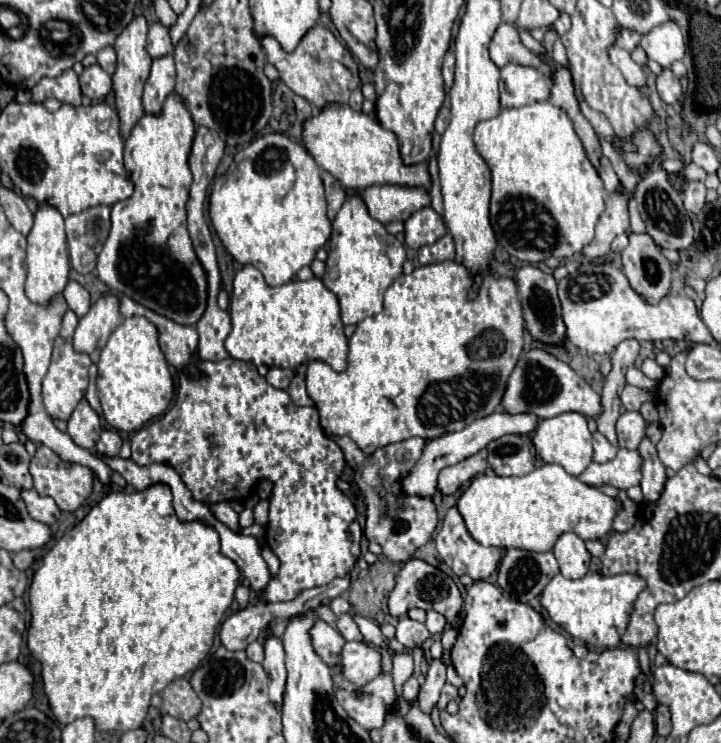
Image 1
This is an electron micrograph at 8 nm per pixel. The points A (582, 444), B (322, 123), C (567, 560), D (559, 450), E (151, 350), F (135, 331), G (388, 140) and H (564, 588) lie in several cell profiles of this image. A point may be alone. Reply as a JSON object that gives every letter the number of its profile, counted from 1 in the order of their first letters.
{"A":1,"B":2,"C":3,"D":1,"E":4,"F":4,"G":2,"H":5}

